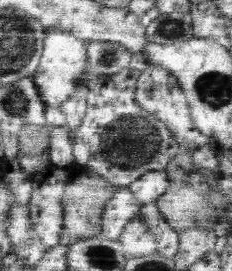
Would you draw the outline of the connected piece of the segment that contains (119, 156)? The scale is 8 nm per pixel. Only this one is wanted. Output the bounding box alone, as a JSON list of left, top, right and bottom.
[65,68,181,188]

